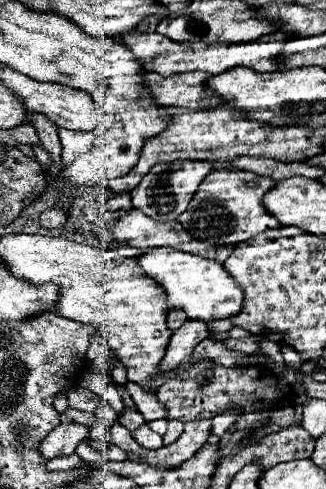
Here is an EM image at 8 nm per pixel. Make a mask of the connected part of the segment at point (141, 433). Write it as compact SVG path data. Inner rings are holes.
M143 424L139 430L135 430L133 438L135 438L135 442L141 448L153 448L153 450L157 450L157 448L163 446L163 438L159 434L151 434L151 430L149 430L147 424Z

